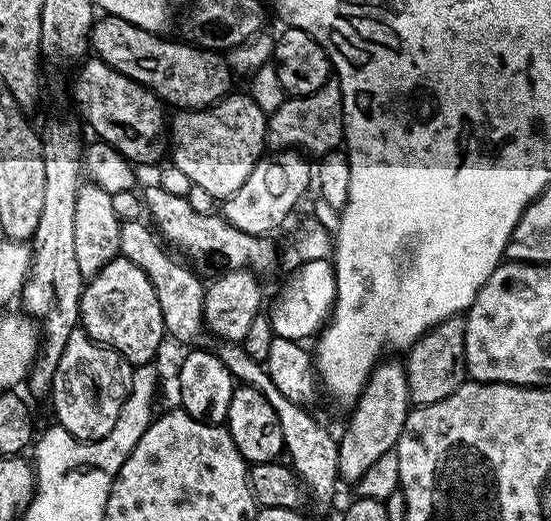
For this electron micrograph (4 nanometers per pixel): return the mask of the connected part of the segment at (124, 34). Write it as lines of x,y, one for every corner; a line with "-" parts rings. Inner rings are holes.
101,16
93,23
91,50
102,62
123,76
143,84
162,103
170,107
177,106
173,108
204,110
205,107
220,102
234,89
235,74
224,53
188,41
172,42
169,38
160,38
161,36
160,33
144,30
122,18

